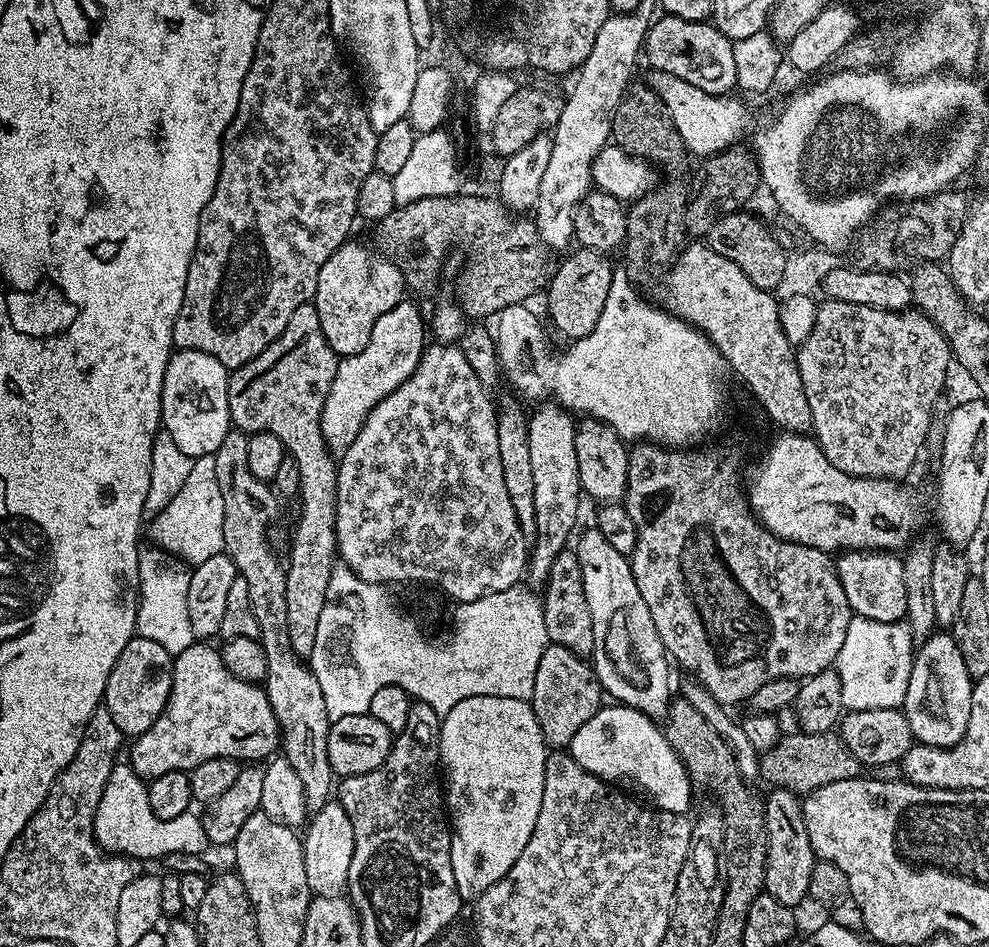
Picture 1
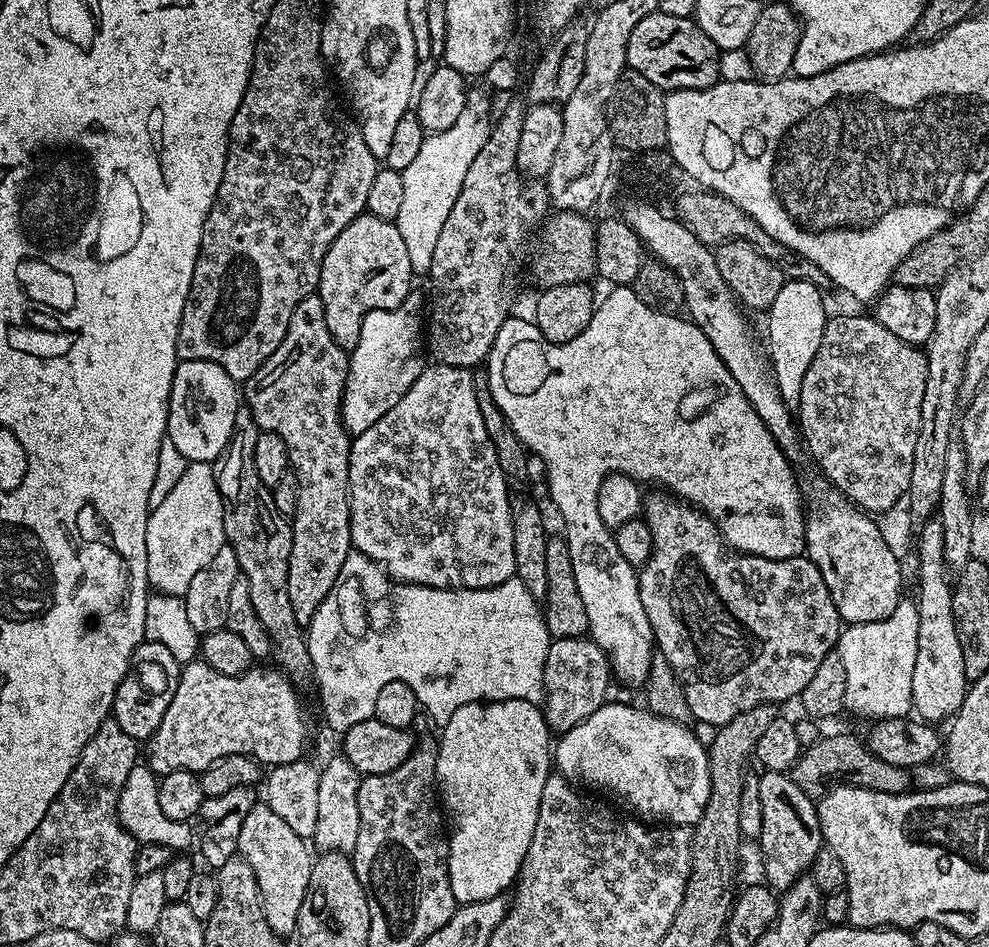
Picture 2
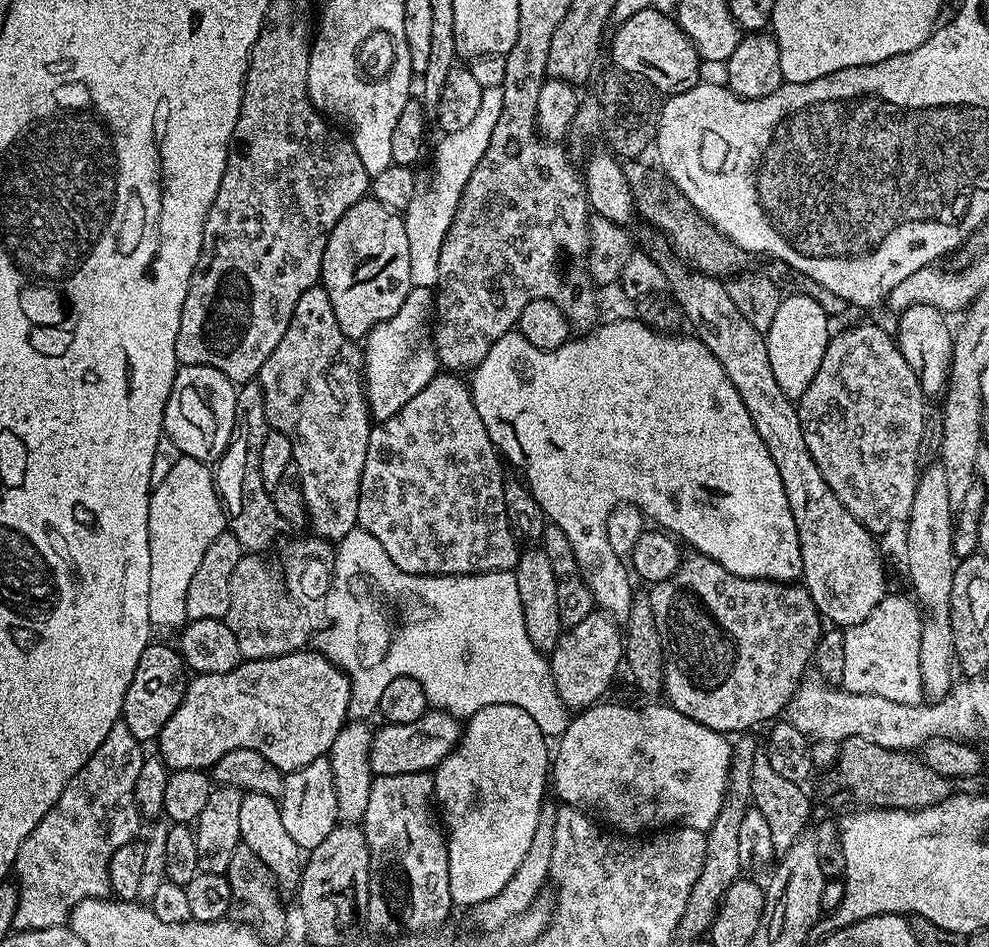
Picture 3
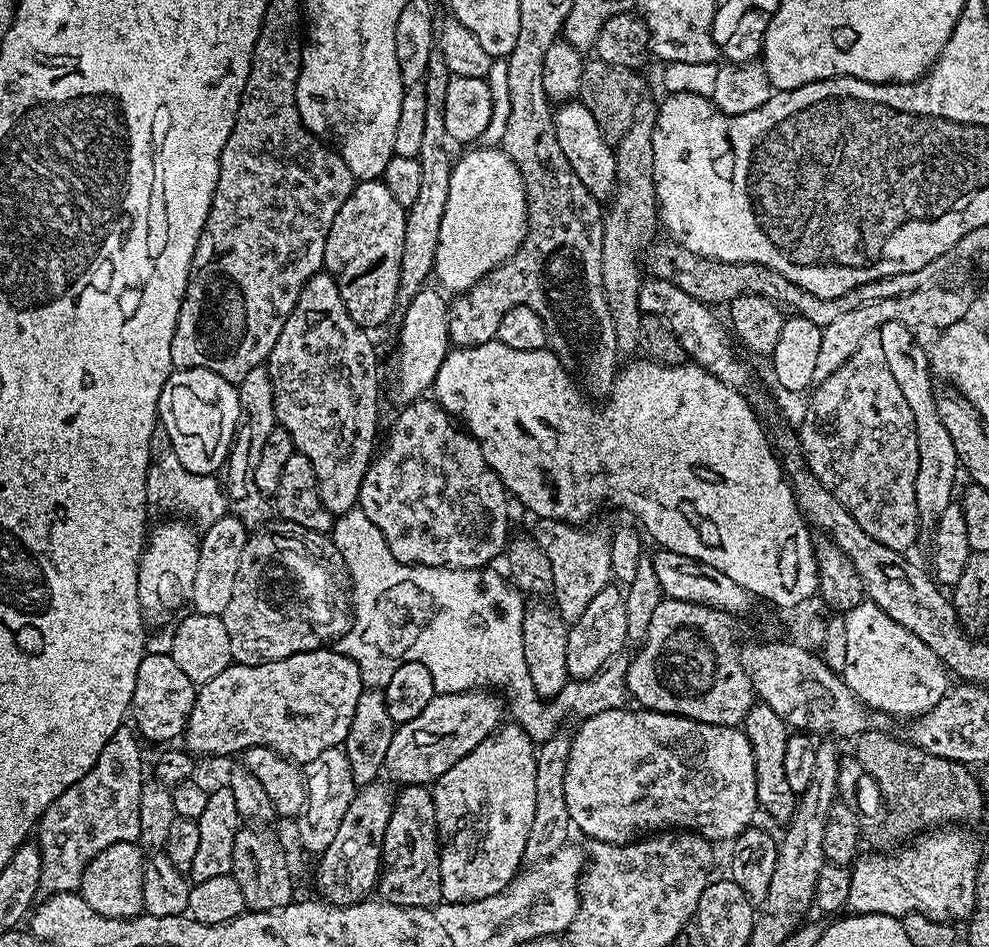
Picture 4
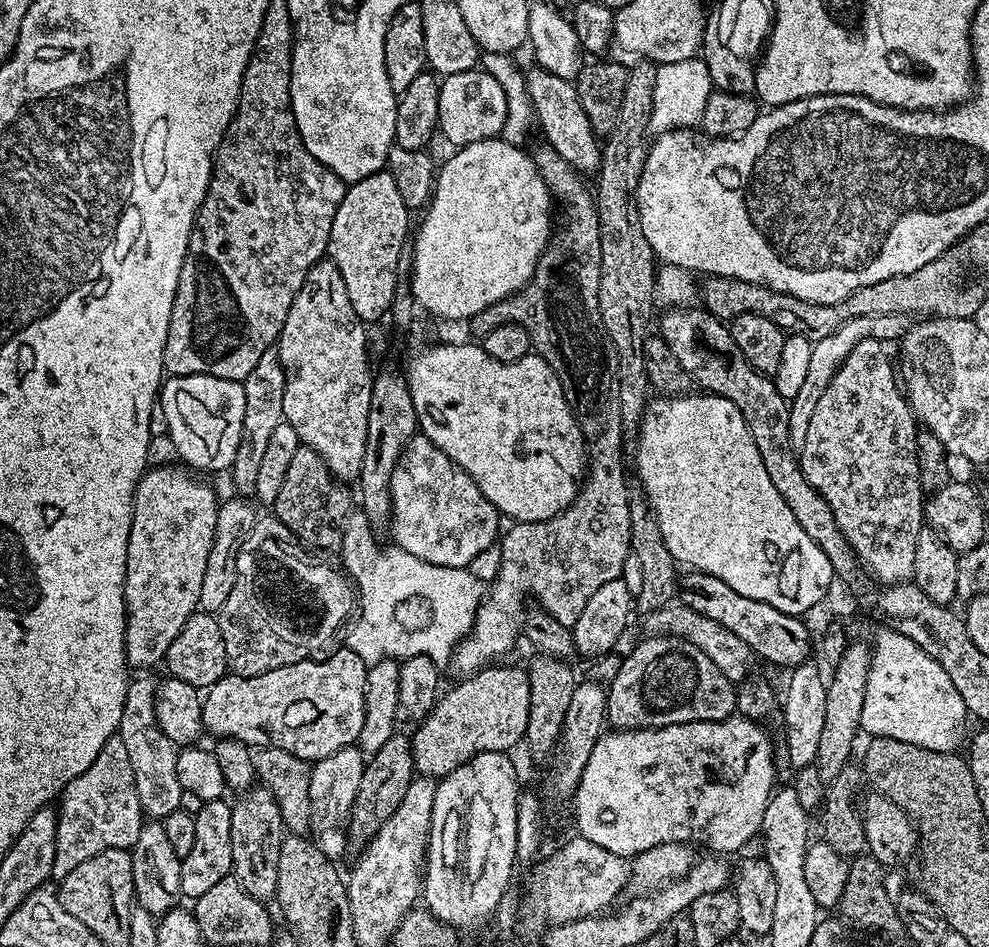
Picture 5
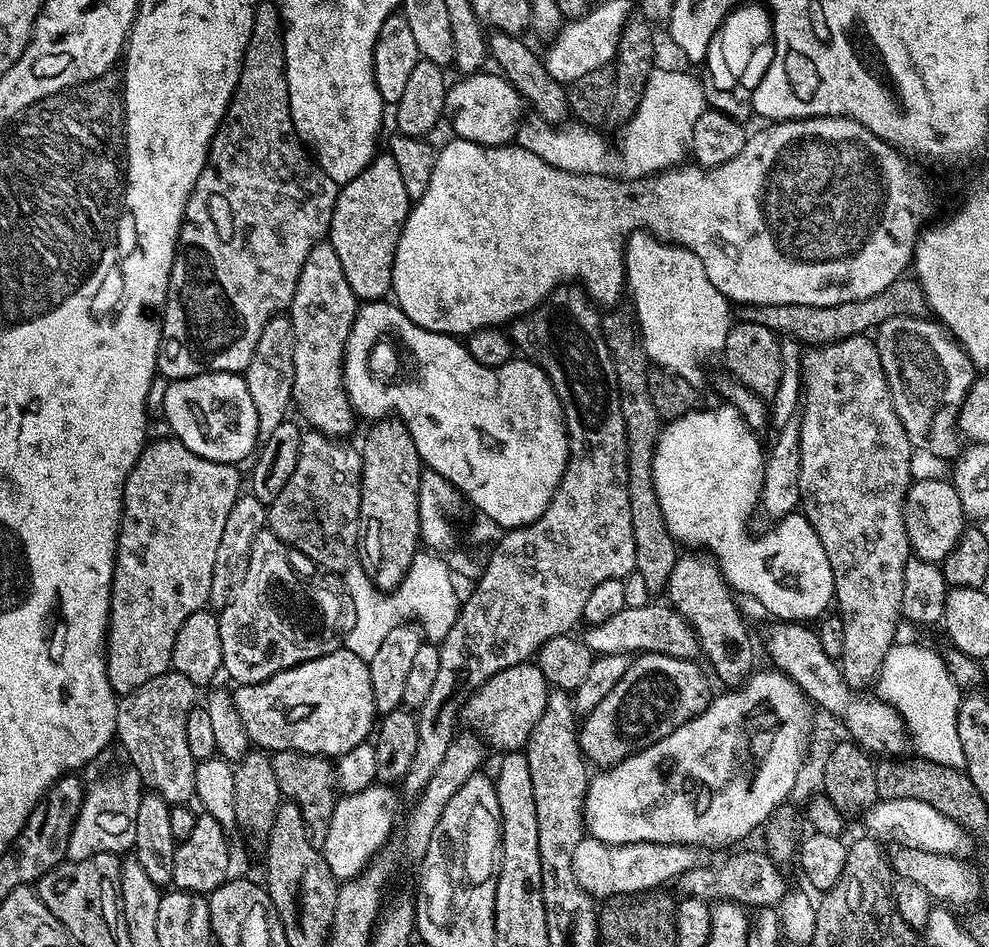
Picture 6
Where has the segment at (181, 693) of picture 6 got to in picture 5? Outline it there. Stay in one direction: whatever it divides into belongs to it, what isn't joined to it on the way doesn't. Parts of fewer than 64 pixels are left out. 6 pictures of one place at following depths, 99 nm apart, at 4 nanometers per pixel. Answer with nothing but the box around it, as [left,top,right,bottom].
[118,674,184,822]

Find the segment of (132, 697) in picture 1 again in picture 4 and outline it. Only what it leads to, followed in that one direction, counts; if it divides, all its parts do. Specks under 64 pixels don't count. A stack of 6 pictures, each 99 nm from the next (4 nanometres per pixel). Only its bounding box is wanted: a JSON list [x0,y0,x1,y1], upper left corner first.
[130,654,197,745]

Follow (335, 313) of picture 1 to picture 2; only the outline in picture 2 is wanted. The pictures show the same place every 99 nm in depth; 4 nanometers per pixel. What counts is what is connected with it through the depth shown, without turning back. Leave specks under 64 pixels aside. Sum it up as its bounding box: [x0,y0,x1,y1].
[318,214,414,350]

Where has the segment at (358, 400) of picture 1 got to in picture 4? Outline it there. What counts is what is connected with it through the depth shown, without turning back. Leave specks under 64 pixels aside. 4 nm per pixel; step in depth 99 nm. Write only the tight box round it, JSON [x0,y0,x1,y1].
[396,286,450,402]

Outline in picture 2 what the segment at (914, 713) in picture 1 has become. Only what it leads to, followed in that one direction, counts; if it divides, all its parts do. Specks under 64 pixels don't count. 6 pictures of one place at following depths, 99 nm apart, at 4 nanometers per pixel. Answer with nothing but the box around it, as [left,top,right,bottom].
[912,518,970,721]

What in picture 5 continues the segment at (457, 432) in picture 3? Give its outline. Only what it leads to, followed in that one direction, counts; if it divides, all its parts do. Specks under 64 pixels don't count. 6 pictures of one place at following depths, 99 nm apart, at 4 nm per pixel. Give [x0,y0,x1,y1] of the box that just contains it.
[390,434,502,568]

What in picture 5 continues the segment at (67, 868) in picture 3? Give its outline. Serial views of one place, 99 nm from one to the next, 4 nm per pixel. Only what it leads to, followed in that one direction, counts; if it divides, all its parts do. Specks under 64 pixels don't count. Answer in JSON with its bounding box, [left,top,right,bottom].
[52,735,146,882]

